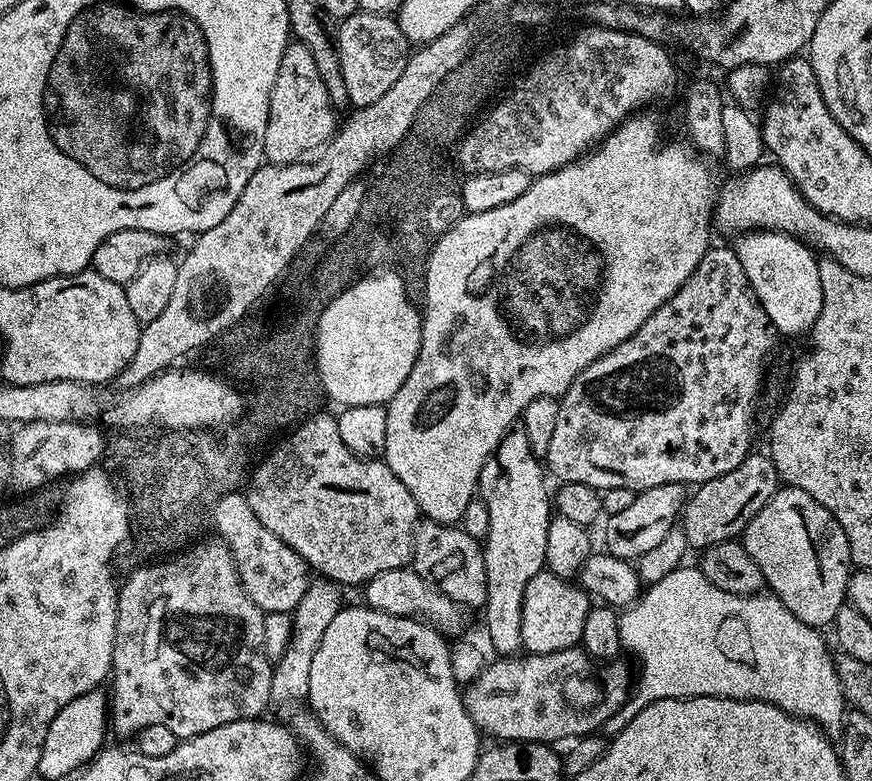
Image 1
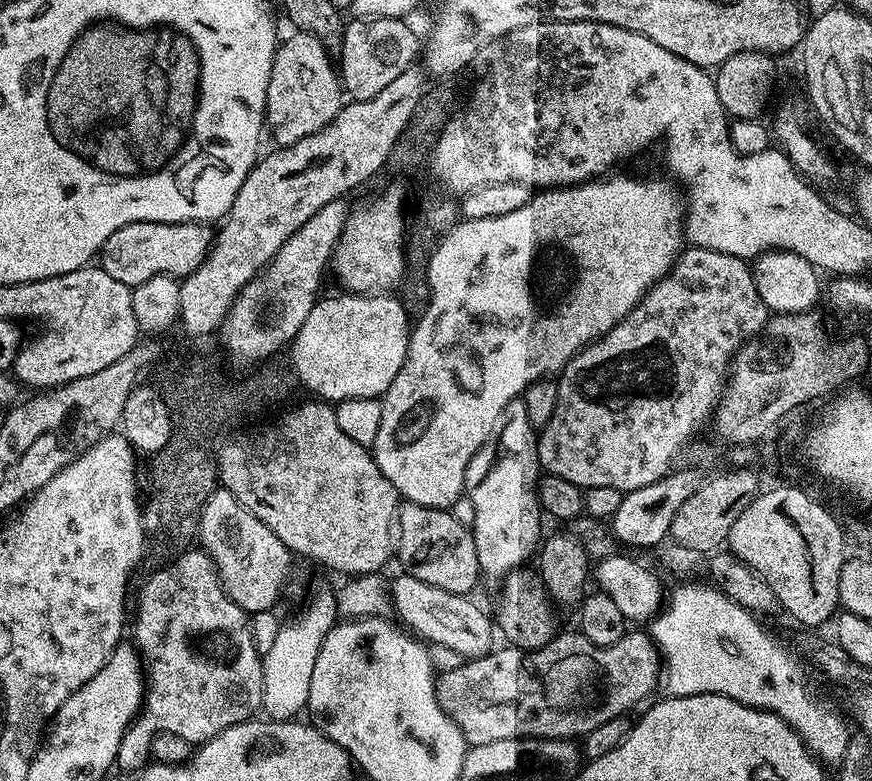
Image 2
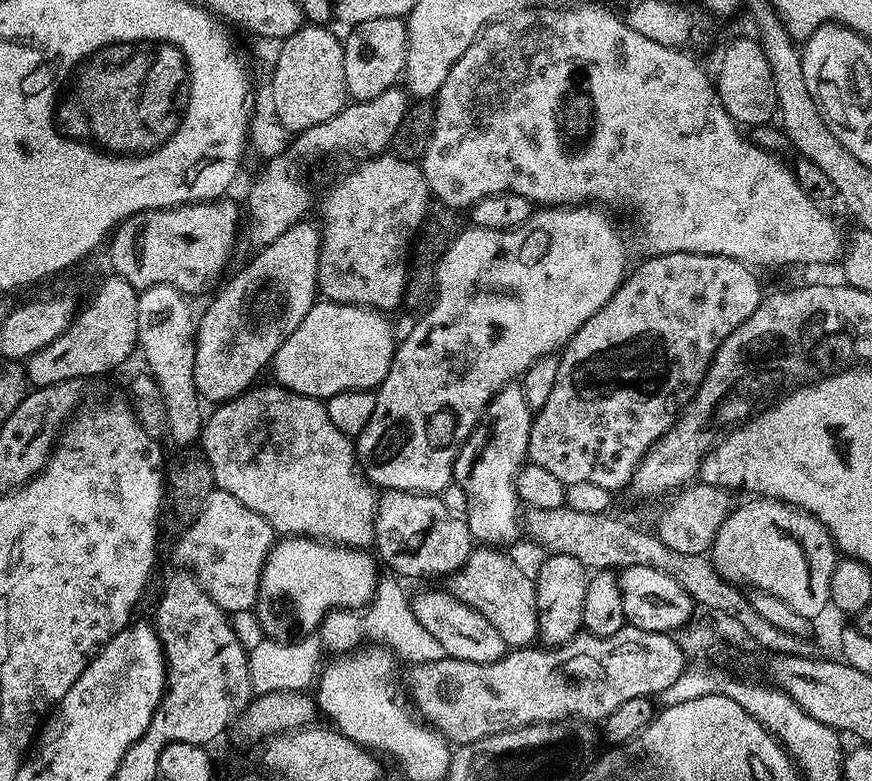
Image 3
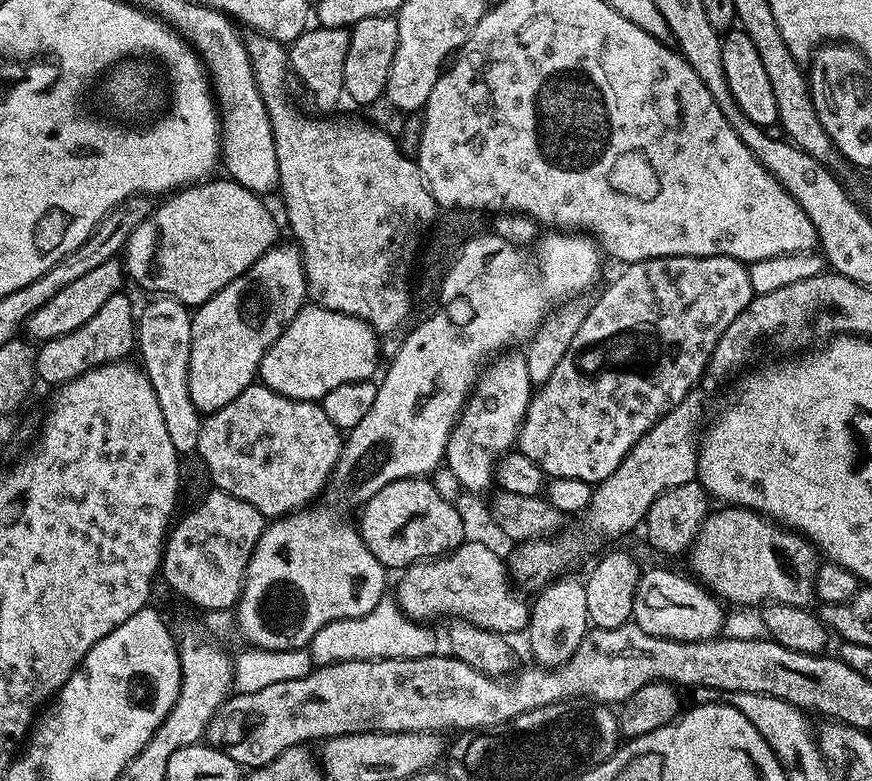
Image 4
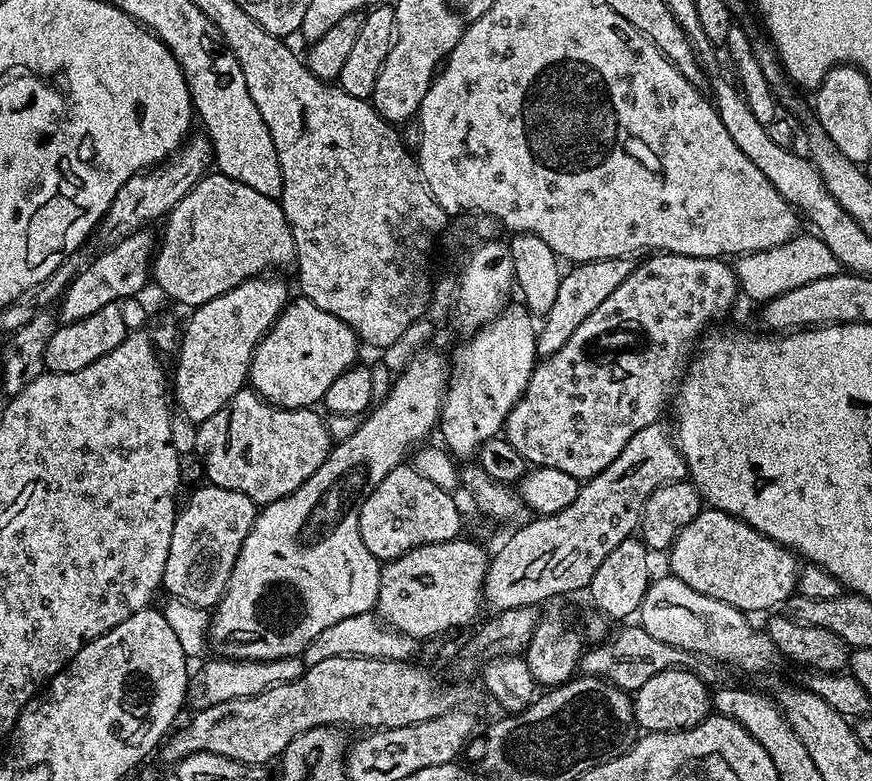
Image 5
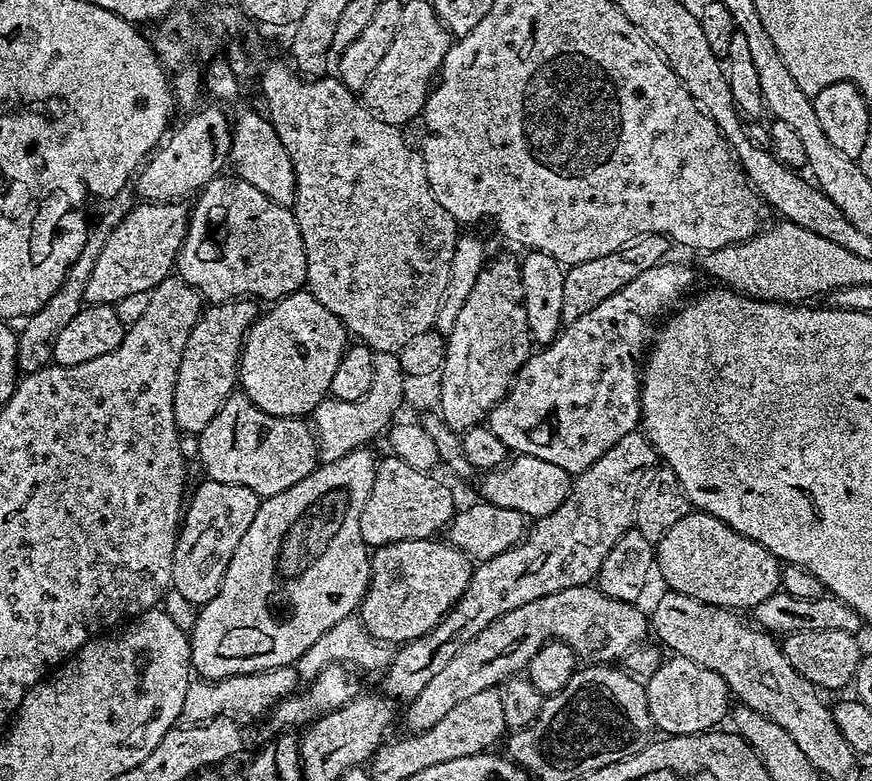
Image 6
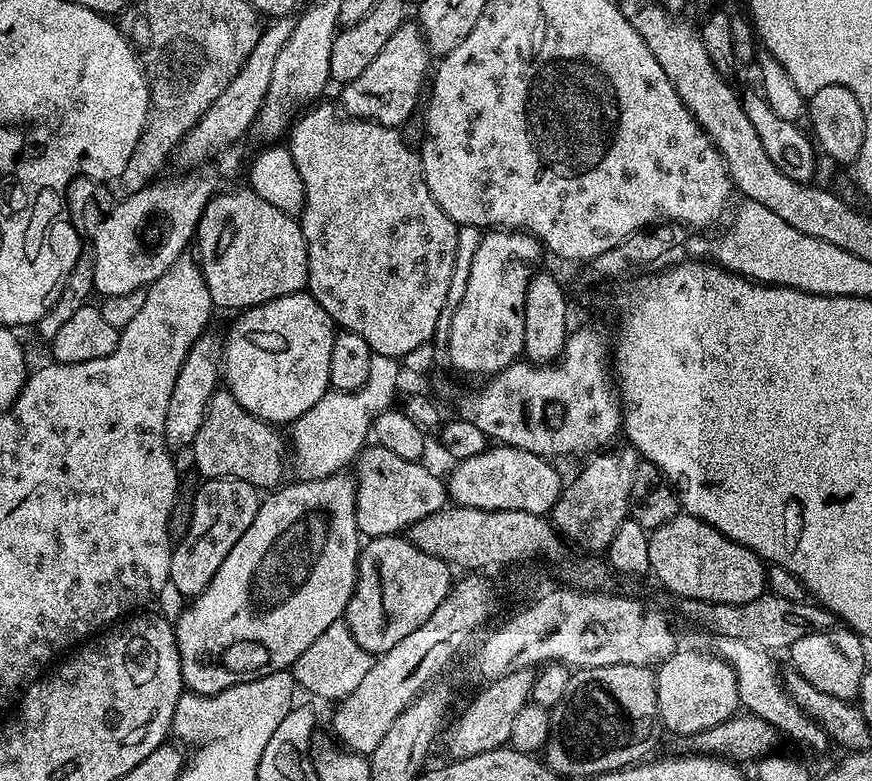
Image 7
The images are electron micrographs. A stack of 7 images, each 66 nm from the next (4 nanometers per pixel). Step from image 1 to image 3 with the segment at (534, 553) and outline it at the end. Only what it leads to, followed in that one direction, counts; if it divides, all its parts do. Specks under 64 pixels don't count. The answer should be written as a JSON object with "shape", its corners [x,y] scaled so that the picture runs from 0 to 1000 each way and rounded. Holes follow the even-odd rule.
{"shape":[[[595,490],[583,492],[561,515],[546,549],[523,580],[521,620],[534,630],[537,677],[552,698],[578,699],[573,697],[587,697],[597,685],[599,641],[592,631],[592,608],[606,589],[611,531]]]}

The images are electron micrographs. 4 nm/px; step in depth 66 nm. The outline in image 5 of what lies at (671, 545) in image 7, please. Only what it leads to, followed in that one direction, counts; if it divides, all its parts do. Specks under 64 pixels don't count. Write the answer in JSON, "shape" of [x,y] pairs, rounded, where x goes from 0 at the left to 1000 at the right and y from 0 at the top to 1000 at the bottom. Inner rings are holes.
{"shape":[[[808,649],[789,673],[782,673],[782,679],[773,689],[771,700],[765,703],[764,712],[765,731],[787,745],[791,755],[800,755],[800,761],[810,761],[810,766],[823,766],[823,771],[833,771],[833,776],[842,776],[854,786],[876,782],[880,785],[882,781],[893,780],[890,777],[893,773],[896,777],[904,764],[913,758],[914,713],[898,697],[878,689],[835,653]]]}

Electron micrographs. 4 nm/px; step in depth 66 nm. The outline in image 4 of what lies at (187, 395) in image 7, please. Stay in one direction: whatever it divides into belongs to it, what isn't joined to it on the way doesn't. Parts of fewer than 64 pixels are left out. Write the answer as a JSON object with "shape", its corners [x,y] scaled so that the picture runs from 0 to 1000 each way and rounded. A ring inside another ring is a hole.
{"shape":[[[318,311],[287,346],[282,346],[268,361],[255,366],[250,376],[245,376],[236,388],[228,391],[219,401],[220,437],[218,438],[217,499],[218,511],[231,530],[249,528],[259,520],[259,515],[268,515],[278,499],[282,499],[295,485],[298,465],[310,443],[319,438],[319,433],[333,417],[333,412],[350,393],[354,383],[353,362],[349,350],[349,332],[344,329],[343,316],[338,311]]]}

